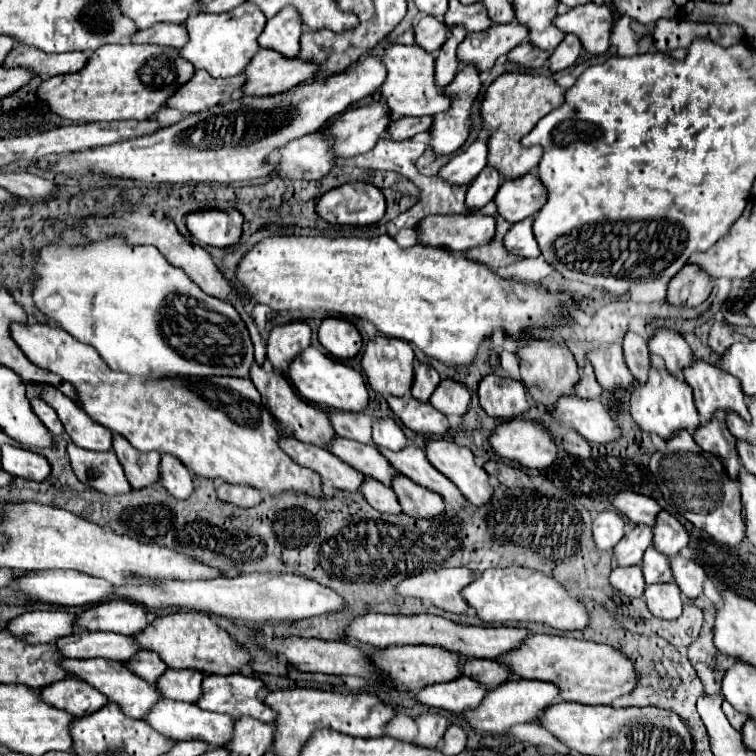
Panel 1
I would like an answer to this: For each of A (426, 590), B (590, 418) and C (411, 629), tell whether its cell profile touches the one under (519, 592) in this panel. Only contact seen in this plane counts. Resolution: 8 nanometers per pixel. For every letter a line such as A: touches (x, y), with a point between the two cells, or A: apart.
A: touches (461, 594)
B: apart
C: touches (499, 624)

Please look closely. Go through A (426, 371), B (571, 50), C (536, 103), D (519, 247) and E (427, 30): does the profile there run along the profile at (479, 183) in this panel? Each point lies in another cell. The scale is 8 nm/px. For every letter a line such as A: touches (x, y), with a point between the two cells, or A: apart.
A: apart
B: apart
C: touches (496, 170)
D: apart
E: apart

